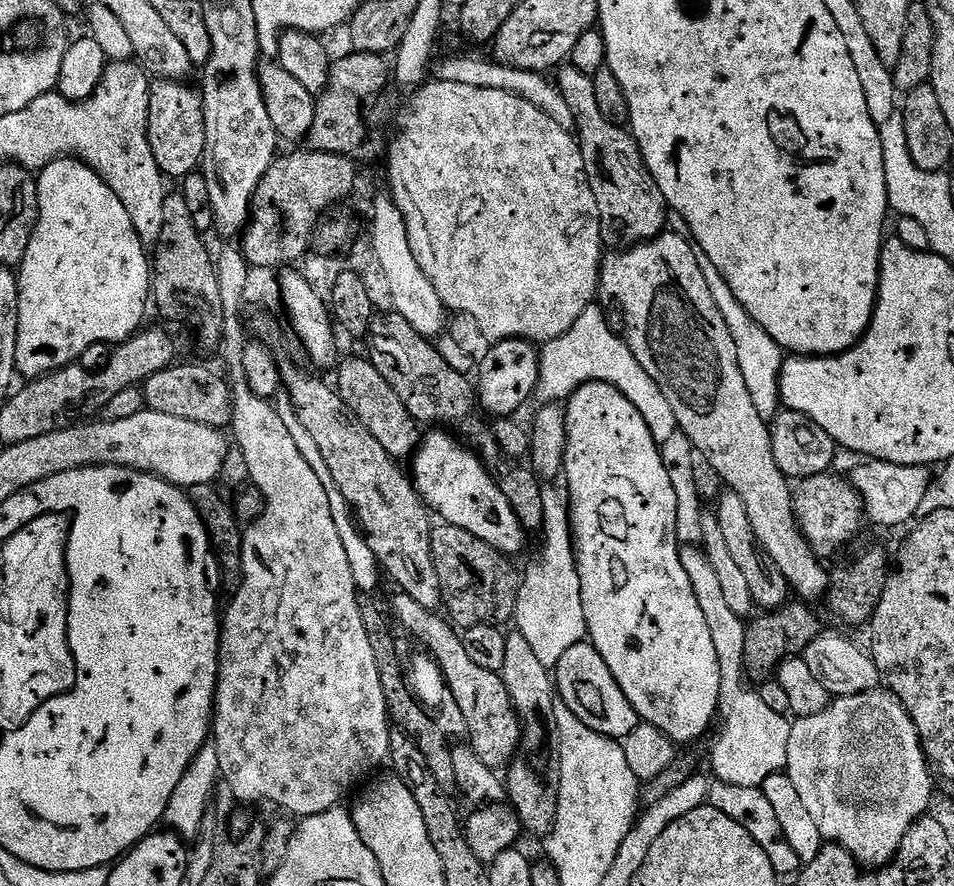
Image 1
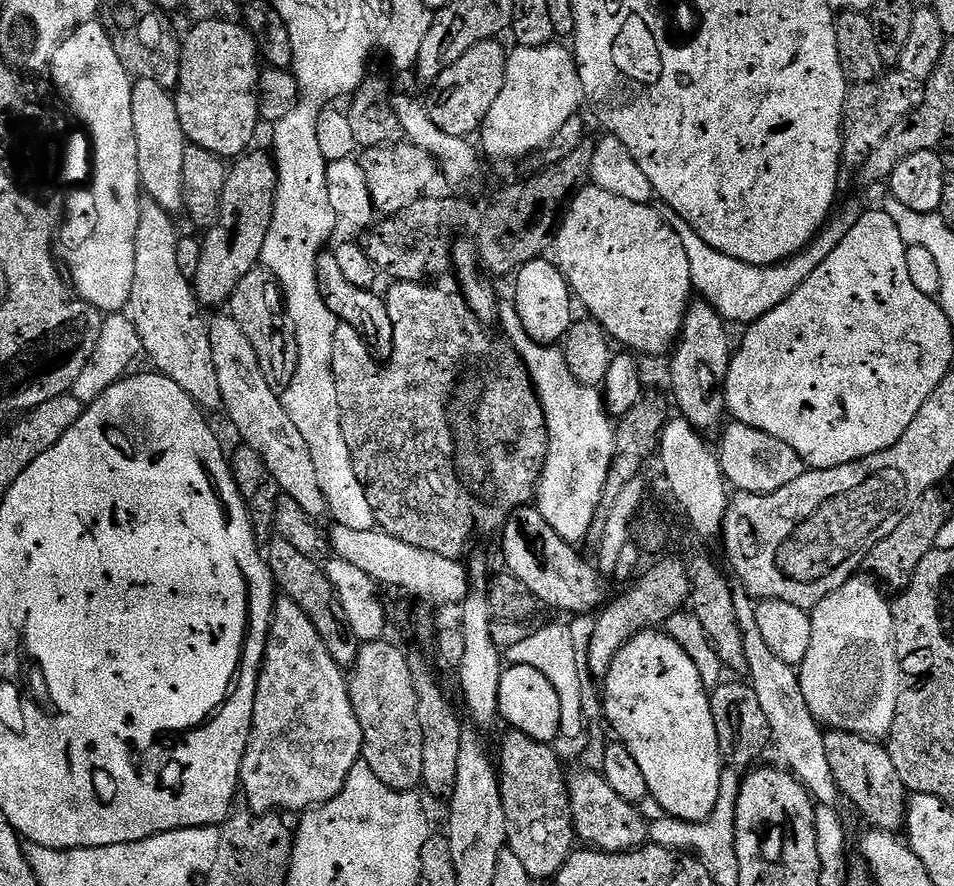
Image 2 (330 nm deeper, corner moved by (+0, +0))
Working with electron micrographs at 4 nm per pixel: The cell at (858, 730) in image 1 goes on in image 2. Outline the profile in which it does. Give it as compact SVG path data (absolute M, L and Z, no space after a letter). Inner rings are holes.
M850 578L842 586L838 586L838 590L834 590L826 598L822 598L822 602L818 602L818 606L811 609L810 615L812 625L810 626L810 648L806 650L806 658L798 665L798 673L800 677L801 692L806 700L806 706L813 715L816 723L828 730L838 732L853 732L855 736L866 736L869 738L887 737L890 726L894 720L894 710L896 709L896 695L900 693L900 685L902 677L896 662L896 646L892 643L892 606L891 603L875 588L877 585L871 579L856 580Z

